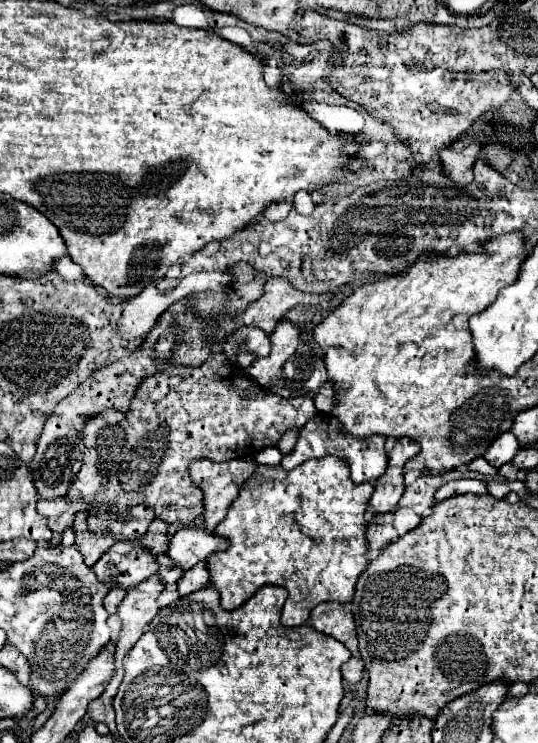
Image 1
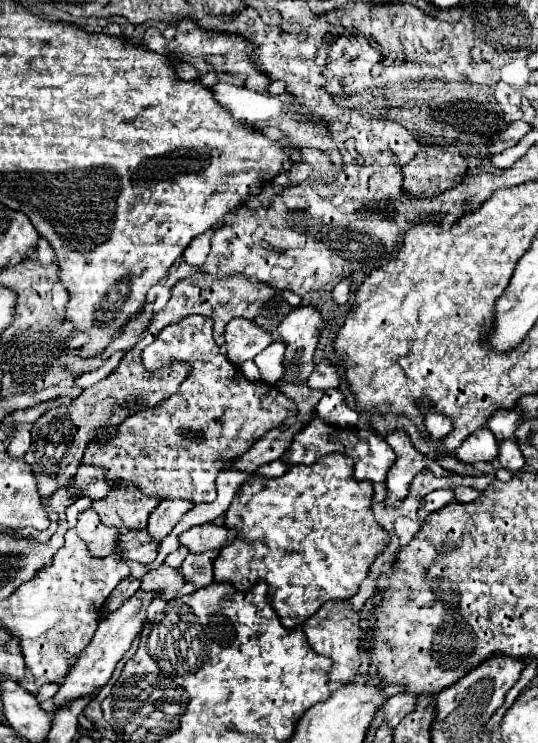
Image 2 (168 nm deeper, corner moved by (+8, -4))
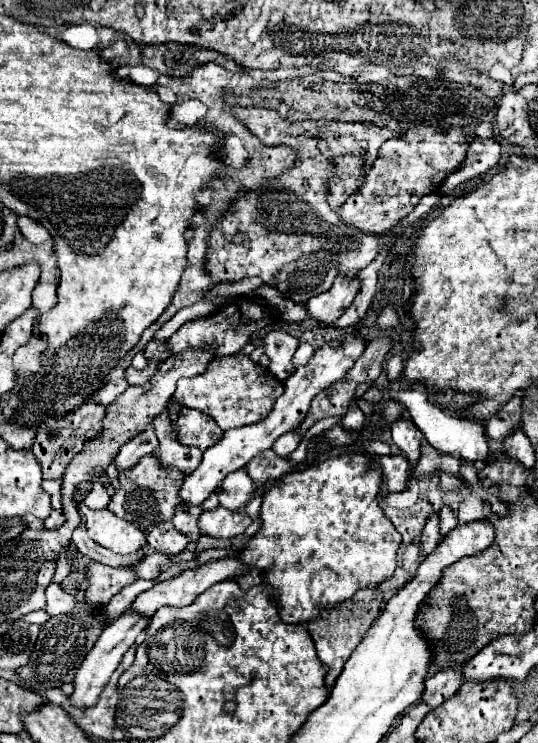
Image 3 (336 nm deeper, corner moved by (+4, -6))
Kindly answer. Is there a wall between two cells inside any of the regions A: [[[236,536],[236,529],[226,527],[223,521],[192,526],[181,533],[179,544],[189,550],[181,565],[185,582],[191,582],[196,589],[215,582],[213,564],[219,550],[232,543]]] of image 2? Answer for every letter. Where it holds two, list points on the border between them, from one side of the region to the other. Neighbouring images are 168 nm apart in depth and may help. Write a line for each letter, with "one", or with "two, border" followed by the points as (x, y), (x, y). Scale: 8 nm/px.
A: two, border (218, 551), (212, 549), (201, 552), (189, 552)

